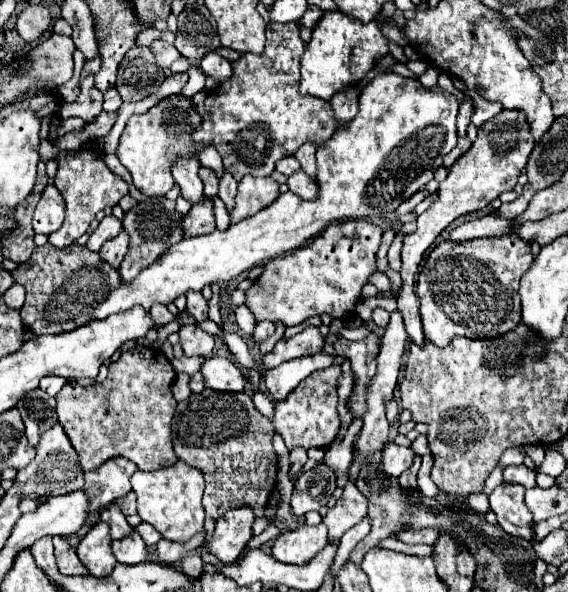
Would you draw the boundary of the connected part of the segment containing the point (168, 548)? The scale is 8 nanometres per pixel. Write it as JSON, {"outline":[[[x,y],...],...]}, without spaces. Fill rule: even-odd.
{"outline":[[[204,532],[196,534],[194,538],[190,538],[188,542],[168,542],[168,540],[160,540],[156,544],[156,556],[158,556],[158,562],[162,564],[176,564],[178,560],[182,560],[188,552],[200,548],[204,540]]]}

